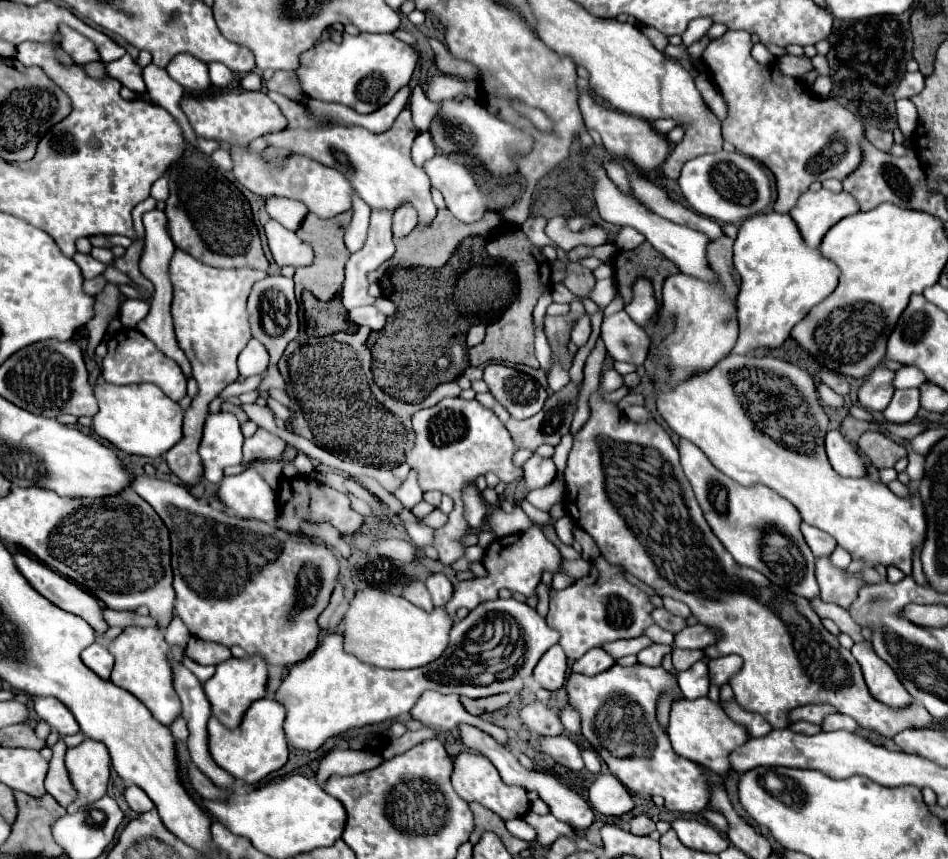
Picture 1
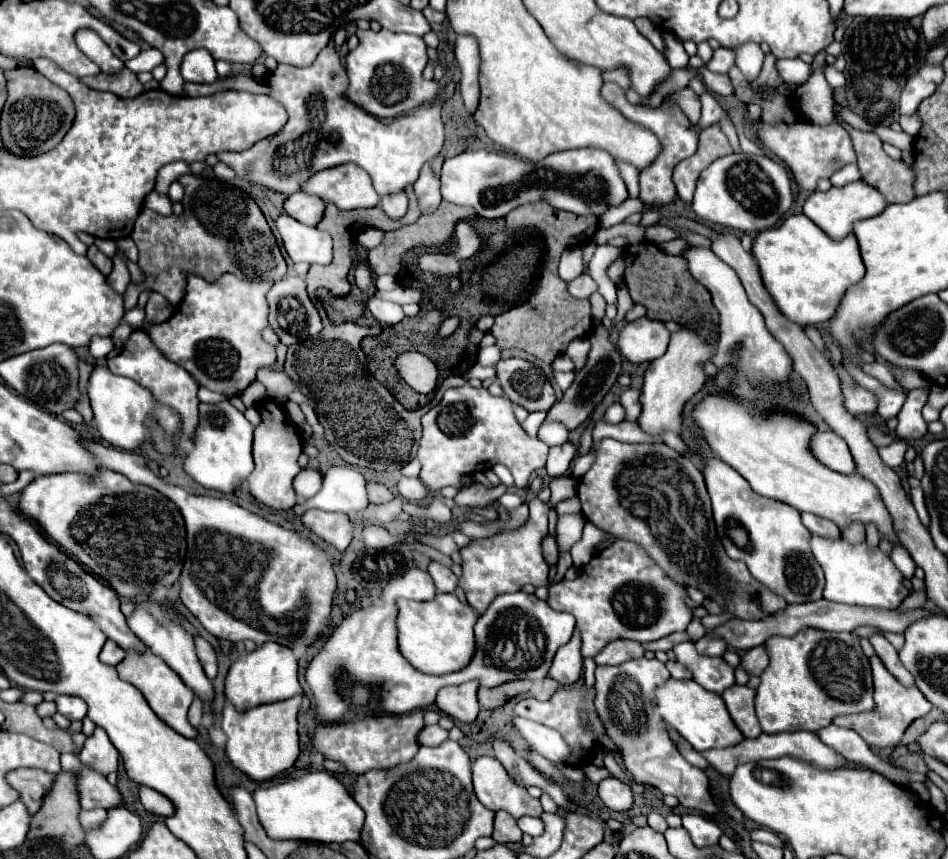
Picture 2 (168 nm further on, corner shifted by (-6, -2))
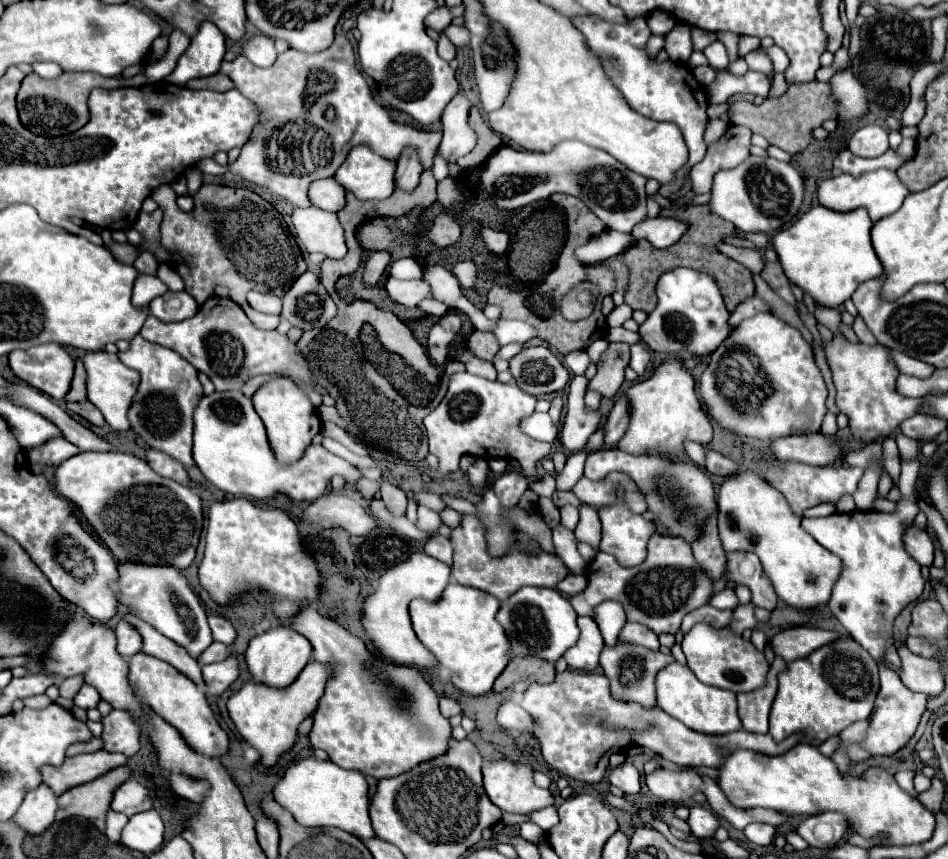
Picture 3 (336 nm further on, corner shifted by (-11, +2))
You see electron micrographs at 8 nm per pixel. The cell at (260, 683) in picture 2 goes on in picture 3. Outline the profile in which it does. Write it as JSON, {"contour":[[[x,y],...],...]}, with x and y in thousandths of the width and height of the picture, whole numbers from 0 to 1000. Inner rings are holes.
{"contour":[[[287,729],[278,738],[268,740],[264,745],[264,752],[259,757],[259,773],[266,782],[268,794],[278,794],[283,799],[297,801],[312,792],[312,787],[325,773],[327,764],[329,764],[329,750],[325,747],[325,743],[321,743],[319,738],[314,738],[304,729]]]}

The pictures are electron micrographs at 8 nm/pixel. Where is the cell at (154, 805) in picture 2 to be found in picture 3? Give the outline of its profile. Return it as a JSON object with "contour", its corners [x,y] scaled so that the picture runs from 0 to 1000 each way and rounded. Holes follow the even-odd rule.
{"contour":[[[179,901],[179,917],[184,924],[200,934],[213,934],[215,920],[219,920],[219,910],[207,910],[205,906],[194,906],[194,901]]]}

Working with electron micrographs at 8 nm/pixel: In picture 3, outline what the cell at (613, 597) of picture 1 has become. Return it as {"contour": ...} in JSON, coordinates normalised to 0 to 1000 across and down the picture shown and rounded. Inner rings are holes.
{"contour":[[[696,622],[688,624],[684,633],[684,650],[675,659],[658,661],[650,654],[648,647],[631,643],[631,647],[620,657],[618,671],[620,685],[614,692],[601,696],[610,717],[624,717],[624,708],[629,703],[637,698],[652,698],[658,703],[662,724],[675,724],[688,731],[692,738],[713,738],[719,719],[726,712],[747,703],[753,682],[751,673],[734,654],[728,631],[722,631],[722,626]]]}

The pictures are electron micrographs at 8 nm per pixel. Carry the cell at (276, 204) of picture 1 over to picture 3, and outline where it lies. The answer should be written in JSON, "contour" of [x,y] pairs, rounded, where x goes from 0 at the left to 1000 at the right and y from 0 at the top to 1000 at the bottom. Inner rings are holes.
{"contour":[[[352,207],[333,210],[327,217],[327,233],[340,244],[359,247],[365,240],[365,221]]]}

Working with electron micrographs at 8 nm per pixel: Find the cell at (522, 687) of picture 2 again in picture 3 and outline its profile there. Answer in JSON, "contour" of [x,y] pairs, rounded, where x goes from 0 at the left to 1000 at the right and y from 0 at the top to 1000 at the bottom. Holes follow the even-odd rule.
{"contour":[[[540,766],[540,771],[534,775],[534,780],[523,789],[521,803],[530,806],[544,794],[582,794],[586,787],[584,771],[572,771],[572,766]]]}

